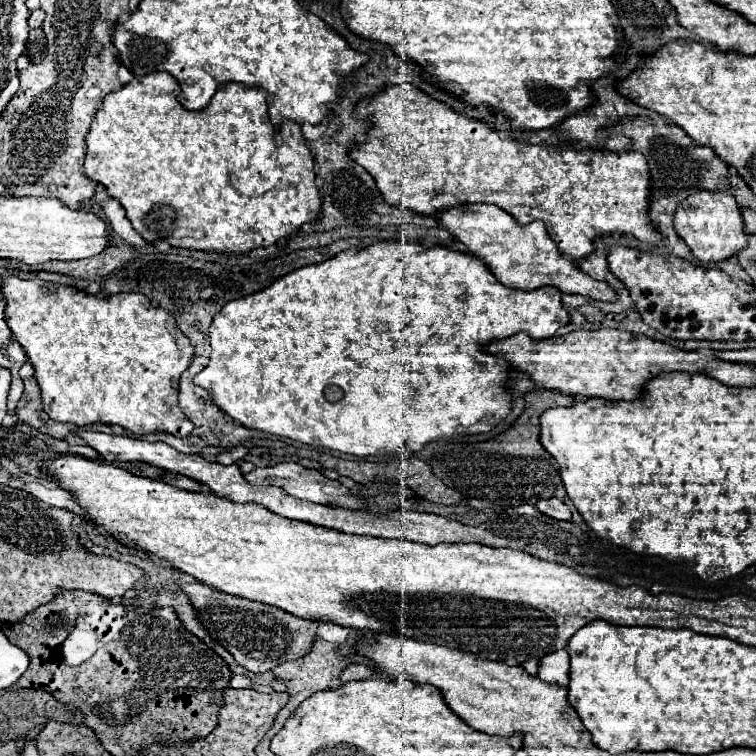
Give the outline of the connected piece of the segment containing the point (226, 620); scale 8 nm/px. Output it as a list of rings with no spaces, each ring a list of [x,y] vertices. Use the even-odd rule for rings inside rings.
[[[201,582],[181,584],[181,588],[189,594],[189,600],[193,602],[197,616],[201,624],[209,630],[209,634],[221,646],[225,646],[243,668],[255,674],[273,670],[277,664],[285,660],[291,660],[291,658],[295,660],[303,656],[303,652],[307,652],[307,648],[315,638],[315,628],[319,626],[319,622],[297,618],[275,606],[267,606],[261,602],[219,592]],[[285,622],[293,622],[293,630]]]

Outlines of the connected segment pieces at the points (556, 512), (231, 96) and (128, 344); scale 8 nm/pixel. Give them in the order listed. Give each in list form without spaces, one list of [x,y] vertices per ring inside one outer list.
[[[547,498],[547,500],[541,500],[537,502],[537,508],[545,514],[545,516],[551,516],[555,520],[571,520],[571,510],[567,508],[565,502],[557,500],[557,498]]]
[[[157,72],[157,74],[147,74],[133,78],[129,84],[125,84],[121,90],[111,92],[103,100],[103,108],[97,110],[97,116],[89,128],[89,134],[85,136],[87,142],[87,156],[83,170],[85,174],[103,184],[115,200],[121,202],[121,206],[127,212],[129,222],[133,228],[147,240],[147,242],[159,242],[167,240],[175,248],[187,248],[187,250],[213,250],[213,252],[251,252],[255,248],[265,248],[275,244],[281,238],[291,238],[295,236],[303,224],[315,222],[321,218],[321,206],[323,198],[319,194],[319,188],[315,184],[315,160],[311,154],[309,144],[305,144],[305,138],[301,136],[301,126],[297,122],[285,122],[279,130],[273,130],[273,124],[267,114],[267,100],[261,88],[251,88],[245,84],[225,84],[219,86],[215,92],[211,104],[205,110],[191,112],[181,106],[177,96],[181,94],[181,84],[167,72]]]
[[[3,276],[1,288],[7,300],[5,322],[35,368],[43,410],[49,418],[77,426],[89,426],[95,422],[121,426],[137,436],[149,432],[169,432],[185,438],[191,434],[193,422],[179,408],[177,392],[179,376],[189,368],[193,348],[167,310],[151,306],[143,294],[111,294],[97,298],[69,286],[43,282],[39,278],[19,280],[15,276]]]

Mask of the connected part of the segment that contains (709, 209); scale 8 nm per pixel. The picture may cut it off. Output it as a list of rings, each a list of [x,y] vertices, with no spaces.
[[[695,192],[685,198],[675,212],[675,230],[687,242],[693,256],[705,264],[725,262],[747,246],[741,208],[737,206],[735,198],[725,192]]]

